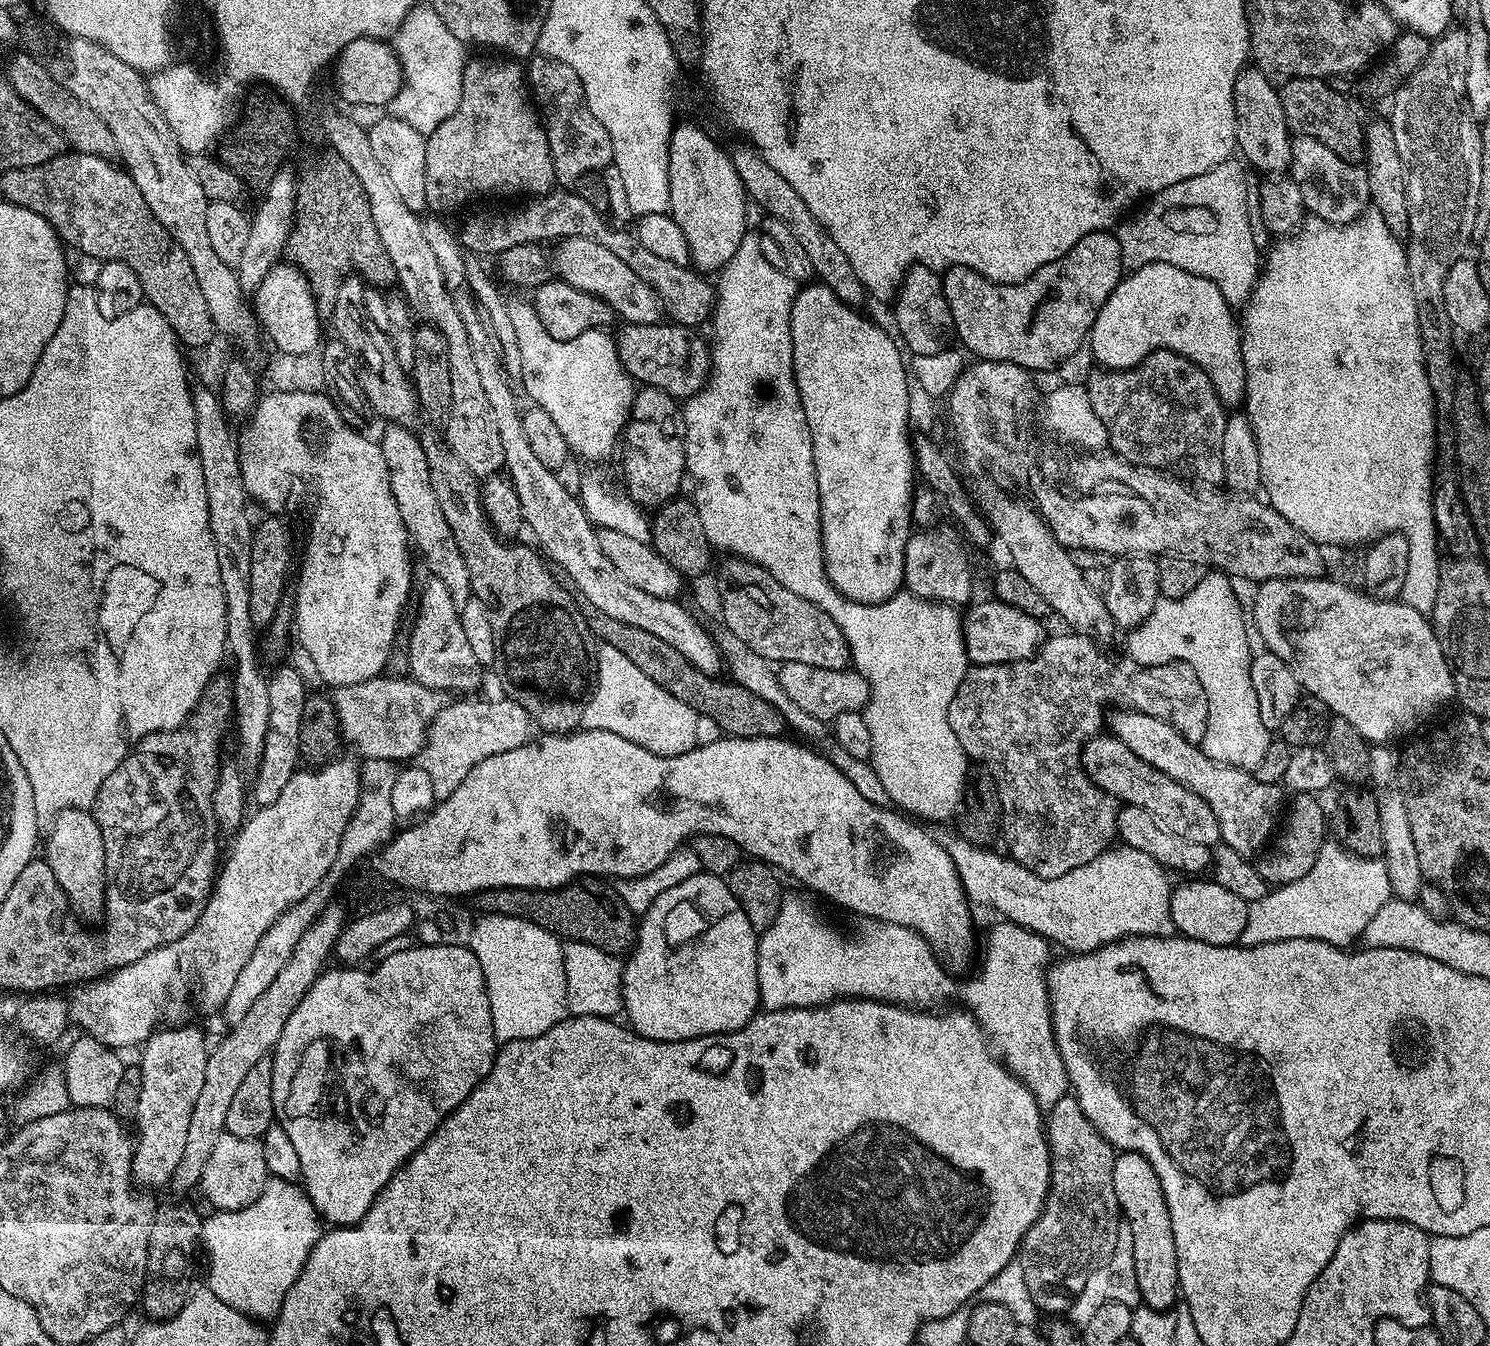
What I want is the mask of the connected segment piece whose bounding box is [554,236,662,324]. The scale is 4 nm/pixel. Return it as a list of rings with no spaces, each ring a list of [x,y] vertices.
[[[570,236],[561,239],[555,245],[554,272],[559,279],[566,281],[570,286],[582,290],[591,296],[597,296],[612,307],[621,321],[629,324],[659,324],[662,320],[662,305],[654,291],[618,254],[608,248],[607,243],[600,240],[591,240],[585,236]]]

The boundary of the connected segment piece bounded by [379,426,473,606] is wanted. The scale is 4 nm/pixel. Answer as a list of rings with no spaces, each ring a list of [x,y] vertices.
[[[388,426],[384,432],[384,440],[379,441],[386,458],[386,466],[390,474],[390,490],[394,490],[394,502],[398,502],[398,514],[402,514],[404,529],[407,530],[411,543],[420,551],[419,559],[428,568],[435,579],[450,590],[450,598],[458,606],[462,606],[473,595],[470,582],[470,570],[466,570],[466,558],[458,550],[458,542],[454,542],[454,534],[450,534],[450,522],[442,515],[442,506],[438,506],[438,498],[434,498],[434,486],[430,482],[430,466],[426,462],[424,448],[420,444],[417,433],[408,426]]]

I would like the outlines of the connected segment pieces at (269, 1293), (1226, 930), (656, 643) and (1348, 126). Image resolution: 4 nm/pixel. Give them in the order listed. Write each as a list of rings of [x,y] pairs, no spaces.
[[[270,1178],[262,1194],[258,1194],[258,1198],[250,1206],[233,1212],[216,1210],[211,1214],[213,1216],[203,1217],[200,1236],[203,1251],[208,1251],[206,1287],[214,1294],[218,1294],[218,1298],[222,1298],[226,1306],[234,1306],[234,1310],[251,1316],[257,1322],[275,1321],[280,1315],[282,1302],[290,1286],[298,1282],[298,1274],[302,1274],[302,1266],[306,1266],[310,1250],[314,1250],[318,1238],[322,1235],[320,1215],[310,1202],[308,1193],[299,1183]]]
[[[1188,878],[1184,885],[1173,887],[1170,898],[1170,914],[1174,918],[1174,926],[1181,936],[1189,936],[1192,940],[1206,942],[1214,946],[1235,945],[1240,939],[1242,930],[1246,930],[1246,914],[1249,901],[1238,898],[1238,894],[1230,894],[1215,879]]]
[[[584,596],[579,597],[578,603],[586,626],[601,645],[614,646],[614,650],[626,654],[626,658],[630,658],[630,662],[634,662],[634,666],[638,666],[638,670],[646,674],[646,678],[658,682],[658,686],[674,694],[678,702],[686,702],[686,706],[694,709],[697,716],[714,718],[714,722],[718,722],[721,733],[729,737],[780,736],[785,731],[786,725],[778,710],[774,710],[758,695],[743,689],[731,679],[707,676],[685,656],[678,654],[678,650],[674,650],[670,642],[662,642],[662,638],[650,634],[650,630],[642,630],[638,626],[626,626],[626,622],[618,622],[602,614],[602,610],[590,606],[590,601]]]
[[[1294,78],[1279,85],[1278,91],[1282,110],[1286,114],[1289,132],[1298,136],[1309,136],[1329,150],[1338,154],[1341,162],[1348,166],[1356,164],[1365,159],[1364,155],[1364,134],[1365,125],[1360,125],[1358,117],[1352,113],[1350,105],[1344,101],[1340,92],[1331,88],[1328,80],[1315,80],[1314,78]]]

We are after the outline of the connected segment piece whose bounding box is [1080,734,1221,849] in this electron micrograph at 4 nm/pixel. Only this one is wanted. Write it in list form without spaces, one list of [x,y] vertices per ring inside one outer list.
[[[1091,736],[1080,751],[1080,766],[1082,772],[1102,791],[1125,805],[1154,814],[1154,818],[1158,818],[1158,822],[1162,822],[1170,834],[1178,834],[1178,838],[1186,838],[1186,842],[1198,842],[1198,846],[1209,849],[1221,843],[1218,818],[1214,818],[1208,803],[1186,786],[1174,782],[1166,774],[1142,762],[1117,736]]]

